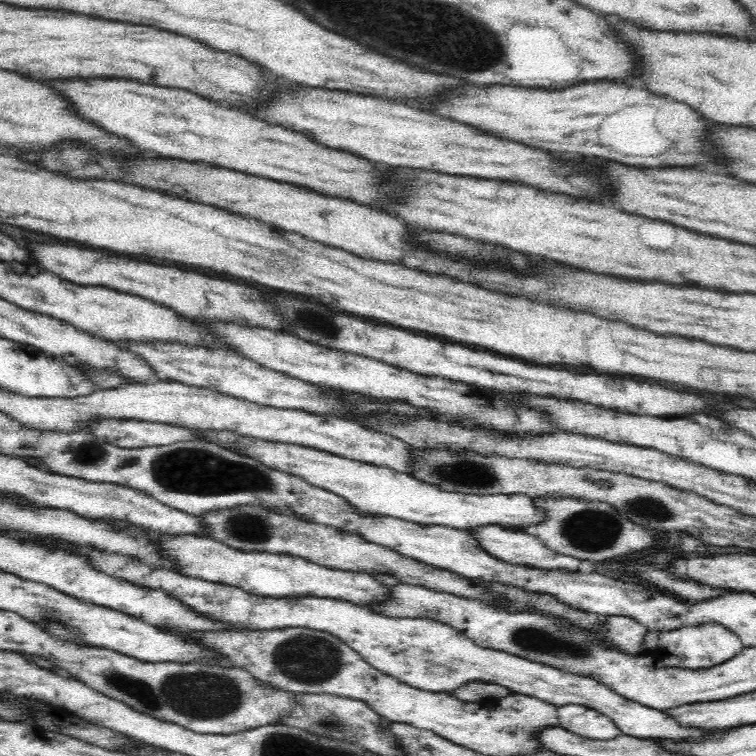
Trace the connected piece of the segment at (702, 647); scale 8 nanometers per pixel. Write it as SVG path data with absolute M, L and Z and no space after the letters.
M702 623L693 627L682 627L678 630L661 632L656 650L662 656L667 667L688 669L692 671L711 669L731 658L744 649L741 640L732 631L716 623Z

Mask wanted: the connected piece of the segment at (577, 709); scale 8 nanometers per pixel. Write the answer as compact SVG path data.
M560 706L557 715L562 728L584 738L610 740L621 733L606 715L586 706Z

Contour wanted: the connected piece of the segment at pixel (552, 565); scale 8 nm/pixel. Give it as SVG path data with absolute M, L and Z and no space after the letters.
M488 525L474 527L470 533L475 536L475 539L480 543L480 546L487 554L493 558L504 562L505 564L512 564L513 566L524 566L525 568L532 568L533 570L552 571L564 570L568 572L578 572L580 568L580 561L572 556L563 556L557 554L553 550L544 546L538 538L522 531L514 529L507 529L500 525Z

